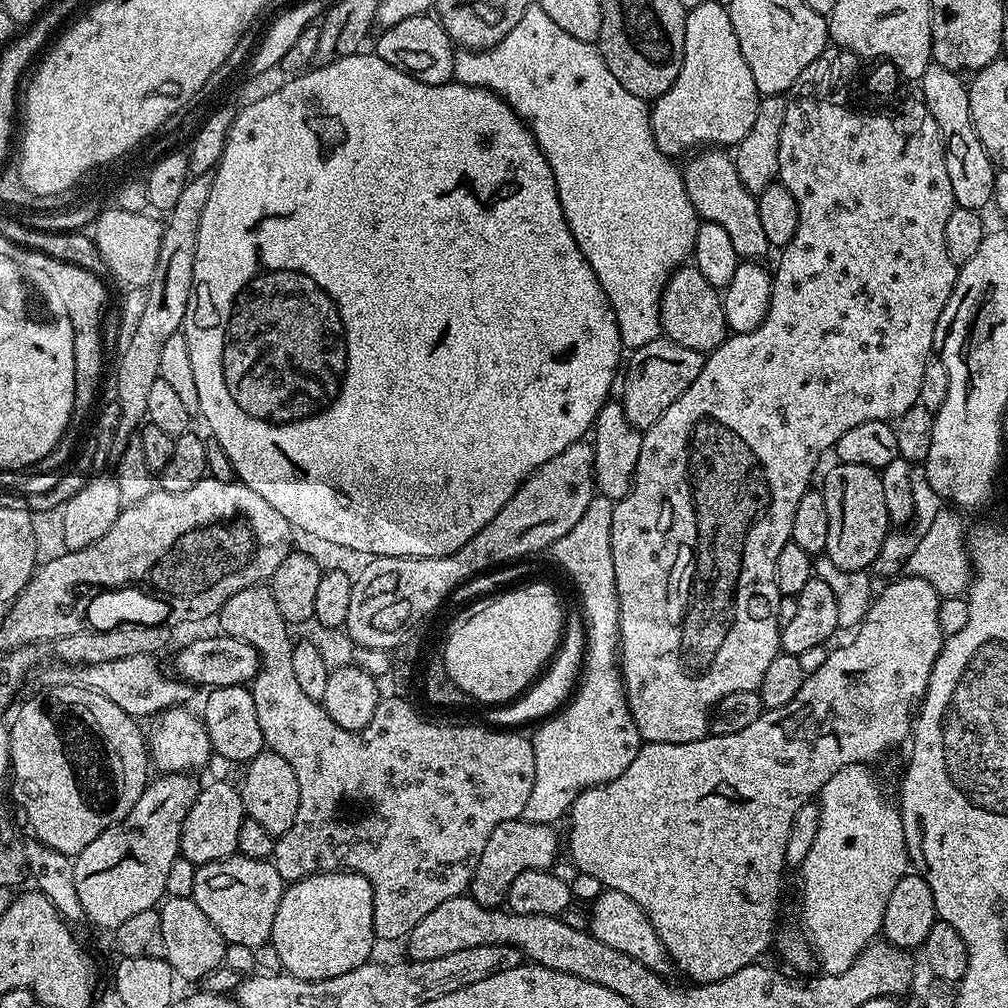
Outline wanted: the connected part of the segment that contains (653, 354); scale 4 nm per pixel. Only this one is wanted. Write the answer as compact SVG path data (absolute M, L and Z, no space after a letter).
M667 338L646 342L646 346L635 349L629 356L632 357L629 360L627 357L626 367L622 372L622 403L626 418L635 428L641 430L654 426L654 422L658 422L658 418L666 414L672 403L688 389L690 382L694 382L694 378L702 374L702 366L706 359L705 353L680 346Z

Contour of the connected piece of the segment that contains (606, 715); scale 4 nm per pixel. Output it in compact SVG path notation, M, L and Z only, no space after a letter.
M599 494L592 497L592 501L586 508L585 514L578 519L573 527L562 538L558 538L550 547L551 554L556 555L556 560L562 567L568 571L570 579L576 583L576 588L580 591L580 604L582 609L582 619L586 625L586 647L584 650L584 662L582 665L582 675L578 680L578 687L575 689L574 695L557 711L555 714L547 717L539 725L540 728L536 733L531 733L530 739L534 746L534 790L530 790L530 798L526 801L526 810L523 819L532 820L535 824L555 825L556 820L560 820L569 815L570 809L574 801L580 797L580 794L588 788L592 788L595 784L609 784L614 778L618 778L618 774L622 774L622 770L626 770L626 766L630 766L630 762L634 762L634 758L638 754L642 743L638 734L638 726L634 726L634 718L630 714L630 706L626 702L626 694L624 693L624 680L620 676L620 665L618 663L618 653L620 650L620 631L618 630L618 590L614 582L614 554L610 554L610 522L612 521L613 501L610 501Z

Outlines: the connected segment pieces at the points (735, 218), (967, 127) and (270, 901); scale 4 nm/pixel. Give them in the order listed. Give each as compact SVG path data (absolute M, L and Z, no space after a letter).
M708 146L697 151L697 156L688 165L683 165L686 194L701 221L714 222L722 226L726 234L730 234L730 242L734 242L734 250L740 255L741 261L763 261L763 256L770 252L770 245L765 232L762 231L762 222L758 218L756 196L750 190L746 190L746 186L742 186L735 159L724 152L727 151L716 146Z
M933 62L920 75L918 87L920 87L919 99L923 100L930 114L934 114L934 122L938 122L940 137L944 140L946 174L950 174L950 190L954 190L956 207L984 210L987 204L989 207L993 203L997 169L974 130L965 77Z
M239 854L228 856L218 862L199 865L194 874L194 890L192 901L214 922L218 934L229 945L237 944L240 948L260 948L272 939L272 927L274 926L274 914L278 914L278 902L282 898L286 882L278 874L278 870L272 865L271 859L259 860L258 858L246 858Z

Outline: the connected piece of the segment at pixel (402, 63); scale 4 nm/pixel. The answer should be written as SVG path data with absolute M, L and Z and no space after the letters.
M425 14L408 18L396 26L390 26L389 29L381 31L375 40L375 55L390 62L390 66L418 78L418 82L446 84L454 78L453 62L456 50L452 40L435 15Z

